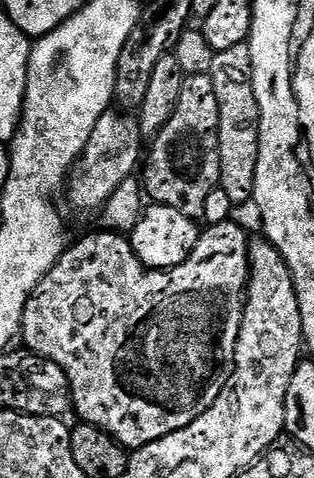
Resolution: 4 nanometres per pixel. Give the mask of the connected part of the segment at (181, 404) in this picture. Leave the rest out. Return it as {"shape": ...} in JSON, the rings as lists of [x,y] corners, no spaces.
{"shape":[[[228,220],[216,226],[207,226],[200,233],[197,248],[179,266],[172,270],[149,270],[141,264],[141,260],[133,252],[130,241],[122,233],[106,232],[107,234],[87,234],[80,242],[72,241],[63,255],[53,264],[53,268],[37,284],[31,298],[25,304],[23,313],[23,329],[21,342],[30,353],[39,355],[55,362],[65,372],[71,383],[71,401],[74,413],[79,413],[88,426],[101,428],[109,436],[113,436],[121,445],[128,448],[148,446],[150,442],[161,440],[197,420],[221,396],[225,384],[235,369],[235,353],[237,340],[243,323],[243,307],[247,302],[247,247],[249,237],[235,220]]]}

